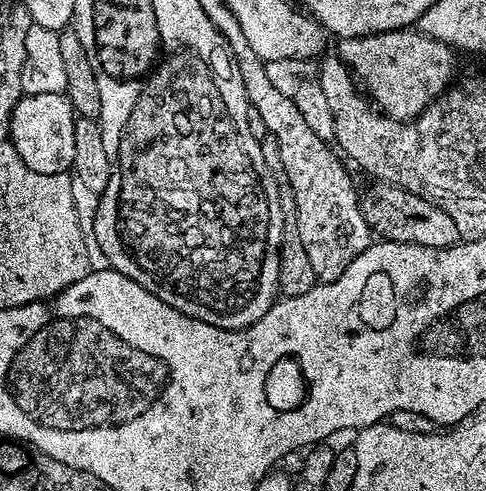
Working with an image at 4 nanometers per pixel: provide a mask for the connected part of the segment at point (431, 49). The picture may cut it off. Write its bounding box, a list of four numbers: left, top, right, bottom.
[340,28,458,121]

